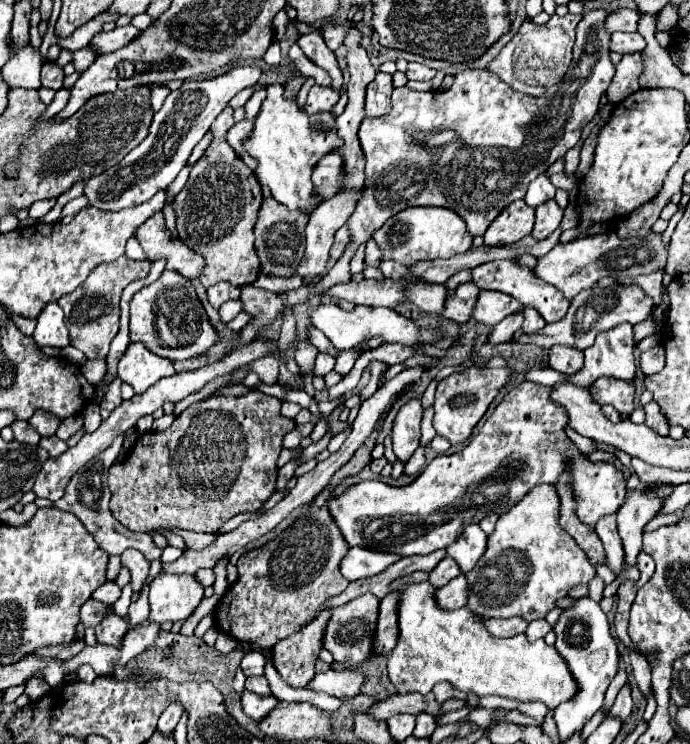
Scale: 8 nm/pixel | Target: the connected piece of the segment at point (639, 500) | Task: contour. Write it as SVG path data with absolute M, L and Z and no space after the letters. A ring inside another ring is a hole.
M634 488L628 490L626 494L626 502L622 504L622 508L618 510L618 534L624 542L624 552L626 552L626 562L628 564L636 564L636 556L642 550L644 526L656 518L660 514L660 508L664 506L664 500L660 500L660 496L652 496L652 492L648 492L648 488Z

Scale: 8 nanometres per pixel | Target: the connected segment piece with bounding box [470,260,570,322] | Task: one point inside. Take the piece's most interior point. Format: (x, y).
(506, 276)

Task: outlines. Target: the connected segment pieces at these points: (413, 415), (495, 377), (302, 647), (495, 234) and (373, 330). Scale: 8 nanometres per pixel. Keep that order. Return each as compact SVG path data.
M418 398L408 400L404 406L400 406L394 426L392 426L392 440L394 440L394 454L398 460L406 462L414 450L420 446L420 420L422 420L422 404Z
M470 366L464 372L450 374L448 378L444 378L436 388L436 402L434 402L434 428L436 428L436 432L442 438L446 438L452 446L464 444L470 438L472 428L478 424L478 420L488 410L494 396L506 386L510 374L512 374L510 368Z
M332 608L322 610L300 634L294 634L272 648L272 664L280 678L292 688L304 688L316 674L316 660L324 648L324 624Z
M516 200L504 212L498 214L498 218L488 226L484 234L486 246L504 246L514 244L516 240L528 236L534 226L534 210L524 202Z
M328 304L328 306L316 306L310 312L312 324L322 330L332 344L338 350L348 350L356 344L360 344L362 340L368 340L372 336L380 336L384 342L392 342L392 344L402 344L402 346L416 346L420 344L420 328L416 326L416 322L412 318L402 316L400 312L396 312L394 308L372 308L372 306L356 306L352 312L344 312L342 308Z

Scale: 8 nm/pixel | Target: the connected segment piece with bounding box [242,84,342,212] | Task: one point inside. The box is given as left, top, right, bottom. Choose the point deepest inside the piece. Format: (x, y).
(286, 142)

